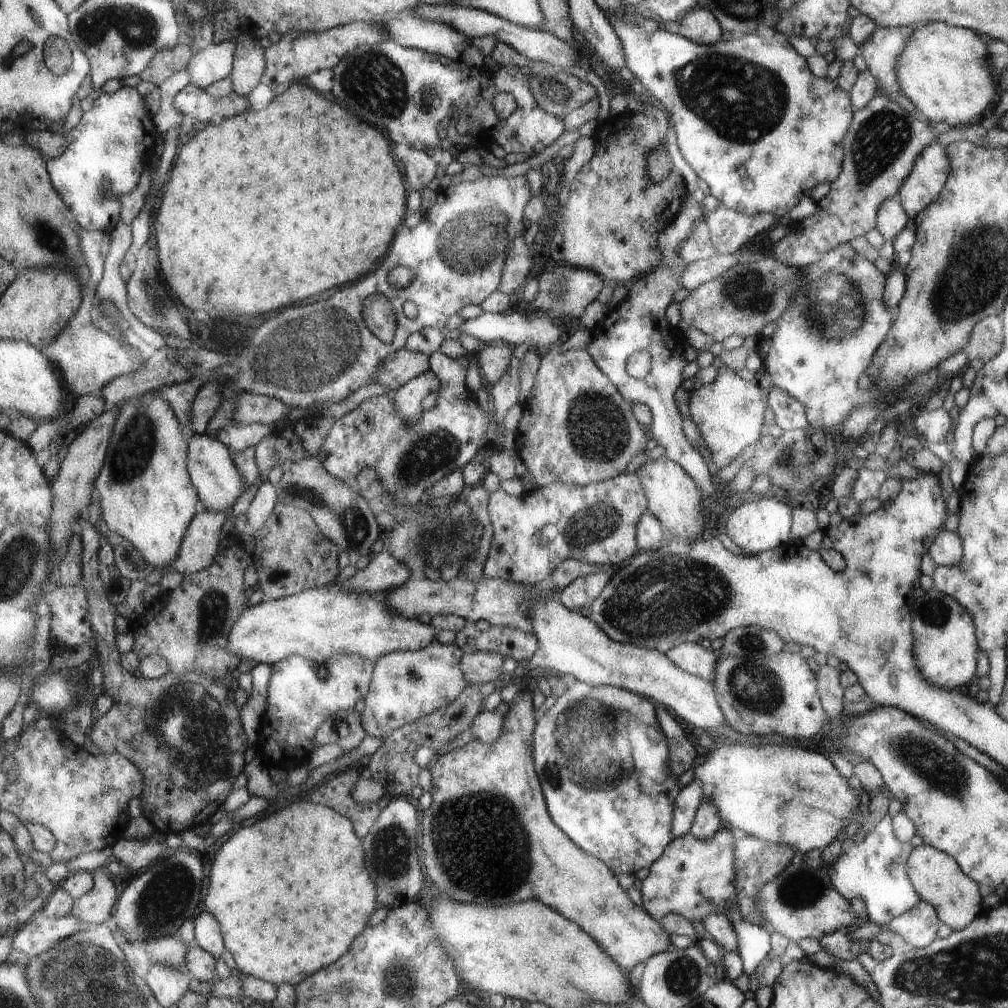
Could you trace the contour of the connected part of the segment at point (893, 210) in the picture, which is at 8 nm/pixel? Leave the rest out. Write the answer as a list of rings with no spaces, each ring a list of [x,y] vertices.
[[[897,194],[893,198],[887,198],[877,208],[877,216],[875,221],[875,230],[881,234],[885,244],[891,244],[893,239],[901,232],[907,222],[908,216],[905,214],[901,206]]]

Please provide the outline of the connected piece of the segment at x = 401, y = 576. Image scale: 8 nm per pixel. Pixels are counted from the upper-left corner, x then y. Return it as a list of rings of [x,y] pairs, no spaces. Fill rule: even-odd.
[[[382,550],[373,556],[364,569],[356,570],[351,578],[342,583],[357,594],[373,594],[403,586],[413,577],[411,568],[407,568],[407,564],[399,562],[395,556]]]

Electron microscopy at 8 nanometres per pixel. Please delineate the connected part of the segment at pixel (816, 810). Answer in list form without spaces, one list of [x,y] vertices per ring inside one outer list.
[[[736,742],[717,744],[703,756],[703,762],[693,768],[695,782],[701,784],[701,797],[711,804],[721,820],[720,826],[727,830],[739,830],[765,842],[787,844],[801,853],[817,848],[825,848],[834,839],[842,838],[843,832],[852,832],[860,820],[859,808],[865,796],[885,791],[880,772],[867,761],[856,760],[853,774],[859,779],[861,792],[855,791],[835,766],[818,751],[785,744],[765,744],[765,746],[745,746]]]

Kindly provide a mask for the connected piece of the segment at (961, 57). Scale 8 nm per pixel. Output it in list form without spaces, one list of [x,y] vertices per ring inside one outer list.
[[[930,21],[923,28],[913,28],[905,48],[895,58],[895,80],[899,92],[911,102],[918,115],[931,124],[947,122],[949,126],[977,122],[997,103],[991,74],[985,66],[985,44],[973,30]]]

